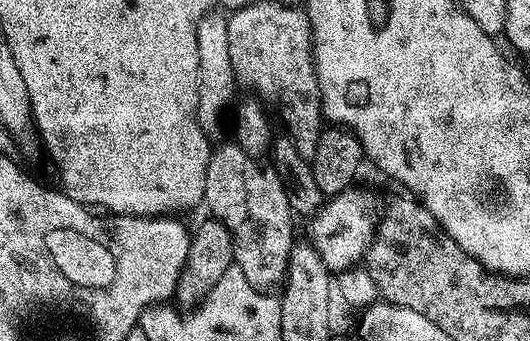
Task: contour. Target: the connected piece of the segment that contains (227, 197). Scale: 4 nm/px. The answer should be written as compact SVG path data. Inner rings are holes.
M236 142L228 143L222 148L214 147L204 165L203 204L233 235L234 261L251 286L273 290L285 283L287 262L295 243L295 214L287 202L283 182L273 167L265 165L264 168L258 157L240 148Z

